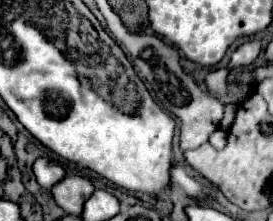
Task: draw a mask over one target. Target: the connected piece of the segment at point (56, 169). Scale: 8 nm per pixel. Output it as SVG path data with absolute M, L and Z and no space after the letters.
M38 158L34 162L34 176L36 176L36 180L38 180L38 184L42 188L50 190L54 184L58 184L60 180L64 180L66 170L58 162L52 162L48 158Z

